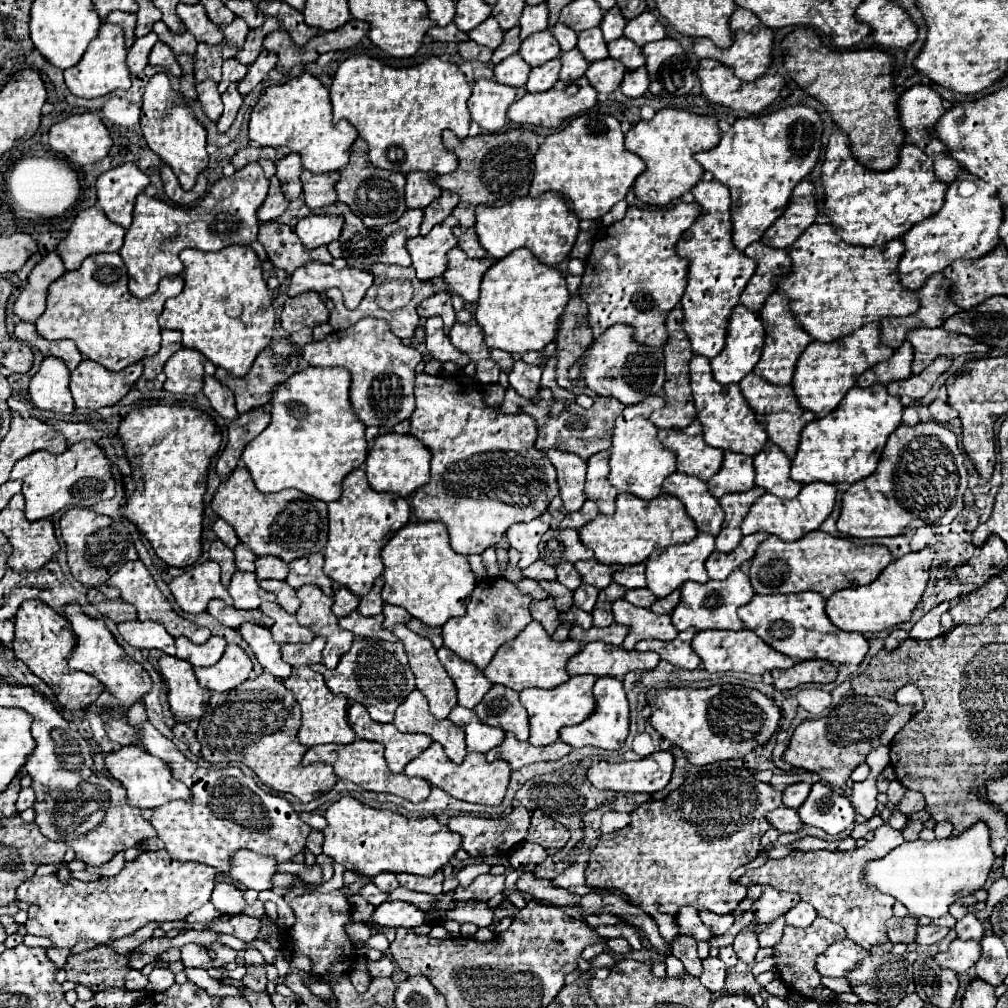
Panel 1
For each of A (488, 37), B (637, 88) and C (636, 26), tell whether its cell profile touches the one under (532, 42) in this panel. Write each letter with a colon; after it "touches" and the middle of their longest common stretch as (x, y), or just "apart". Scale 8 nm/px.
A: apart
B: apart
C: apart

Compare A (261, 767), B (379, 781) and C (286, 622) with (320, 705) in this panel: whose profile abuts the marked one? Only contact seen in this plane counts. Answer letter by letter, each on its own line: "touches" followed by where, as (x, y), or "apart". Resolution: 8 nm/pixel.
A: touches (301, 712)
B: touches (330, 743)
C: touches (298, 642)

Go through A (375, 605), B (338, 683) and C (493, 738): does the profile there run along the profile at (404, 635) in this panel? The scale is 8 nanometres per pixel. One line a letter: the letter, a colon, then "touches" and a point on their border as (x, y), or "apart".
A: apart
B: touches (408, 661)
C: touches (450, 710)

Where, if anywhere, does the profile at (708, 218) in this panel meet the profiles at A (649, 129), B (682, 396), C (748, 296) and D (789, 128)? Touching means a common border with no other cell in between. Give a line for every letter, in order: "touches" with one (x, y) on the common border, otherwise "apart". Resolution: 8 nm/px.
A: touches (695, 184)
B: touches (684, 330)
C: touches (750, 277)
D: touches (729, 213)

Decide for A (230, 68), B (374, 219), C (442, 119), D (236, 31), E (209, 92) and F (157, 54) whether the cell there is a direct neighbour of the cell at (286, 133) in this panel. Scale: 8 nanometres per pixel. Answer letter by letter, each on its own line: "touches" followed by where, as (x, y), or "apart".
A: apart
B: touches (349, 154)
C: touches (342, 120)
D: apart
E: apart
F: apart

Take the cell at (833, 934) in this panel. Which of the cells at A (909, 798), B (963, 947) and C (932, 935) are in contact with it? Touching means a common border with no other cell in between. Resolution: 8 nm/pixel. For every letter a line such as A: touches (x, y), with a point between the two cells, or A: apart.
A: apart
B: apart
C: apart

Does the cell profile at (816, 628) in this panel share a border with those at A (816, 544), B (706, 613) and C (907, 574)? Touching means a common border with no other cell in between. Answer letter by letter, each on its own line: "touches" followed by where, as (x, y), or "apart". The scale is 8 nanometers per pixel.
A: touches (793, 592)
B: touches (740, 607)
C: touches (834, 625)

